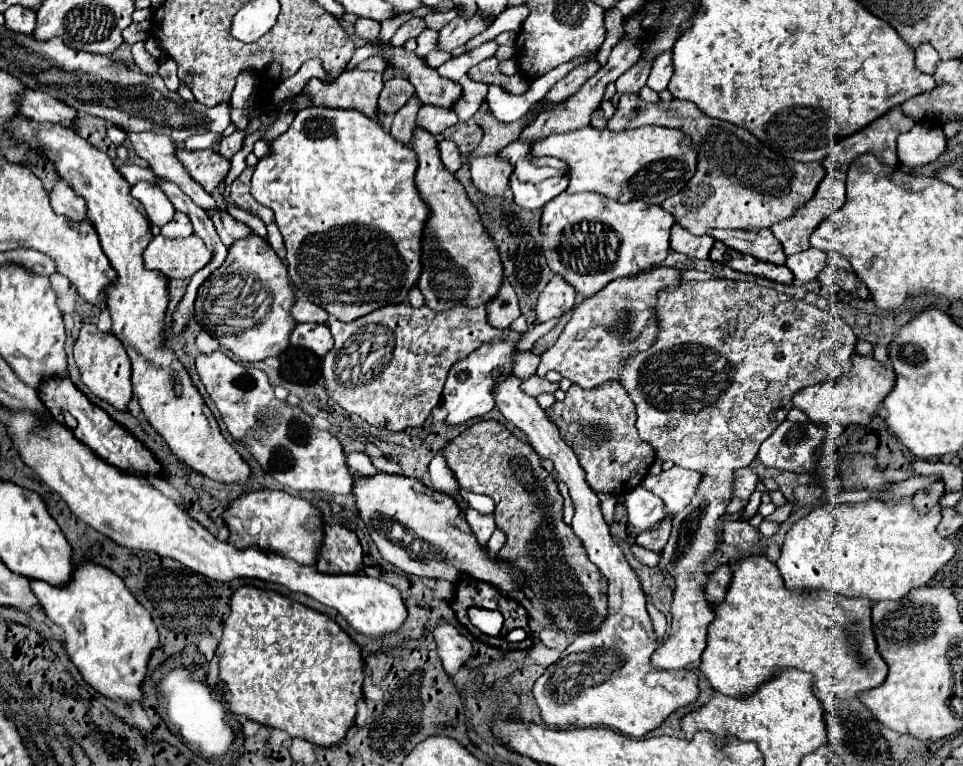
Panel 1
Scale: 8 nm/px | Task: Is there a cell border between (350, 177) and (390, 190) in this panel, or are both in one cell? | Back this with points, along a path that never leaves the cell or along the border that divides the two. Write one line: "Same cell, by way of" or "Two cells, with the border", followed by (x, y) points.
Same cell, by way of (353, 171), (379, 183)

